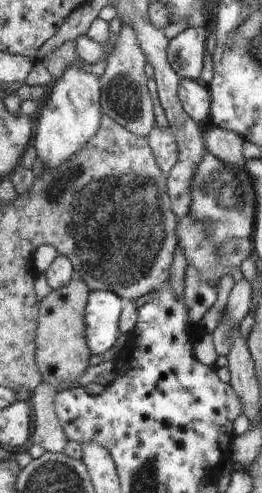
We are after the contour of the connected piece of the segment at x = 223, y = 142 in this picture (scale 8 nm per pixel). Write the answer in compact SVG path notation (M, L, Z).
M214 125L207 132L203 131L202 139L205 148L217 160L221 160L227 166L244 167L244 156L242 154L244 140L238 134L232 130L217 128Z

